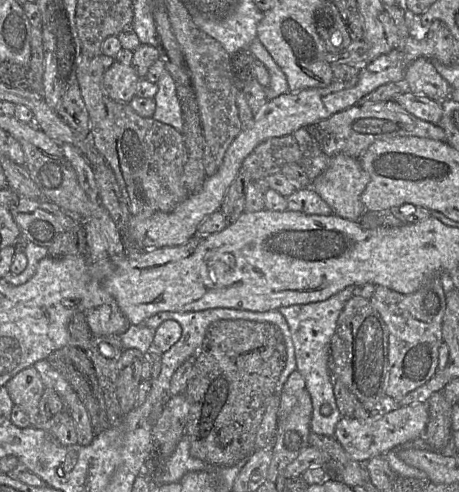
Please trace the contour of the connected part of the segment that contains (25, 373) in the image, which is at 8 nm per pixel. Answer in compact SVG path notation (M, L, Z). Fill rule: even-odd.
M33 366L21 370L6 383L5 389L14 405L27 413L31 426L37 428L39 401L45 390L38 371Z

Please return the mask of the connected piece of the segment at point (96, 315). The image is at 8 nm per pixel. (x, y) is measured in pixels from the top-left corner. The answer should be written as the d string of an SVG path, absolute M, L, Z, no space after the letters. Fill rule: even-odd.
M107 302L99 308L89 310L85 313L85 319L93 335L96 336L120 336L130 326L116 302Z

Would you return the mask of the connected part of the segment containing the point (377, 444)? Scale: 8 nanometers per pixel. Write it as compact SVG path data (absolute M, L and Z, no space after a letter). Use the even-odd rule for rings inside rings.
M427 402L398 406L365 421L360 421L355 417L342 416L335 427L333 437L353 460L365 463L373 457L385 456L389 451L413 440L424 438L428 420Z

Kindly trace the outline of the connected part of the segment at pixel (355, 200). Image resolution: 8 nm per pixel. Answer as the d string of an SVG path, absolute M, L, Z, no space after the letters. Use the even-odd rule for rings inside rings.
M338 154L328 168L311 184L316 192L339 217L359 221L367 211L361 195L370 181L369 174L357 158Z

